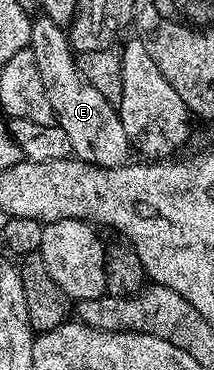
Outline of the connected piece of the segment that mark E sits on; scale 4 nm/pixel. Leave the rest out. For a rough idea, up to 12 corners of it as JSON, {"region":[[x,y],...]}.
{"region":[[35,18],[46,97],[73,156],[121,168],[119,110],[82,76],[65,28]]}

